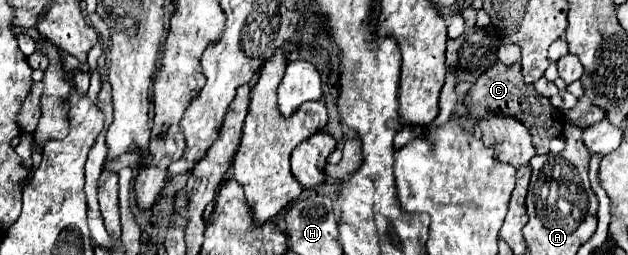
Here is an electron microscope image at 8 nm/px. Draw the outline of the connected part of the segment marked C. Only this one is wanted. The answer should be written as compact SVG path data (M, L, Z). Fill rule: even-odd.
M493 64L489 70L481 74L481 78L469 88L463 104L467 106L467 114L473 116L475 120L481 120L487 112L499 112L503 116L513 116L519 122L523 122L527 128L531 128L533 136L533 146L537 154L547 154L549 152L549 142L557 136L561 136L563 126L565 126L565 116L561 110L557 110L547 98L539 96L533 86L527 86L521 80L521 66L503 66L503 64Z

